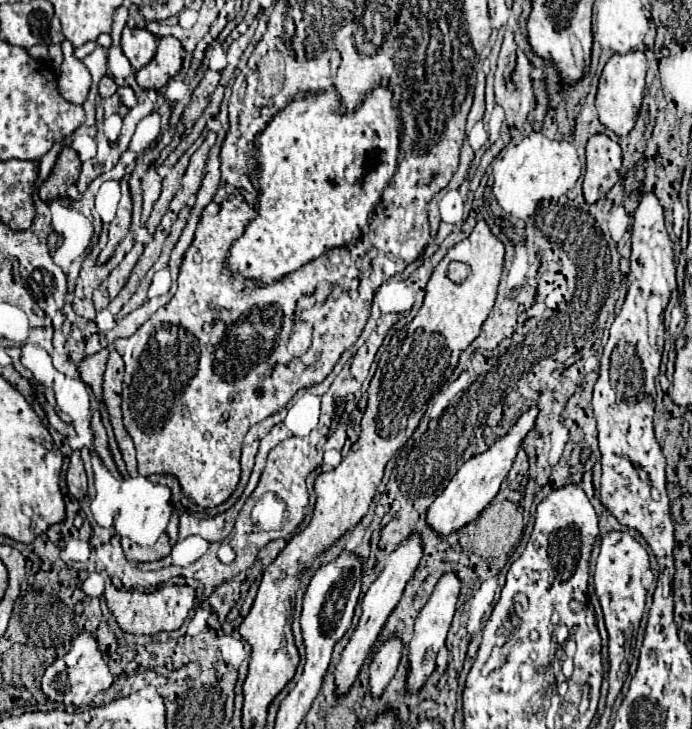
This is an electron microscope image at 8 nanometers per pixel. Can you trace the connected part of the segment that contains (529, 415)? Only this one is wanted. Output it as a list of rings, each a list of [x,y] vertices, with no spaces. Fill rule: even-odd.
[[[532,407],[528,409],[520,419],[518,423],[508,431],[508,435],[500,437],[486,453],[480,453],[480,455],[474,455],[472,459],[468,459],[460,469],[458,473],[452,477],[452,481],[446,485],[446,489],[442,491],[442,495],[438,495],[434,499],[434,503],[426,509],[426,523],[432,527],[432,531],[446,539],[450,533],[458,531],[460,527],[468,525],[470,521],[474,521],[480,511],[496,497],[502,481],[506,479],[510,467],[512,467],[512,461],[516,457],[516,451],[522,443],[522,439],[528,435],[528,431],[534,427],[534,419],[538,415],[538,409]]]

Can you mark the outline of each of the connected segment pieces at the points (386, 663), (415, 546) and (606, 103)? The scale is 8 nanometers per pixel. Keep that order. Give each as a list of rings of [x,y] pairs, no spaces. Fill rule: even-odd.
[[[388,639],[378,649],[370,663],[370,695],[380,697],[384,689],[388,687],[390,679],[394,677],[398,663],[402,657],[402,641],[400,639]]]
[[[410,535],[408,541],[400,543],[400,547],[388,557],[388,563],[384,567],[384,571],[378,575],[378,579],[370,585],[370,589],[366,591],[364,599],[362,599],[362,615],[360,615],[360,621],[358,621],[358,627],[356,631],[352,633],[348,645],[344,647],[342,651],[342,659],[340,663],[336,665],[336,671],[334,671],[334,695],[336,697],[342,697],[350,691],[350,687],[354,685],[362,665],[364,665],[364,659],[368,657],[372,645],[378,641],[378,635],[388,619],[388,615],[392,613],[392,609],[398,605],[400,597],[402,597],[402,591],[406,587],[406,583],[410,581],[414,569],[418,567],[418,561],[422,559],[422,543],[420,543],[420,537],[418,535]]]
[[[642,51],[626,53],[626,55],[612,55],[600,75],[598,95],[596,95],[596,109],[600,115],[600,123],[614,131],[618,137],[628,135],[634,129],[638,111],[646,97],[646,57]]]

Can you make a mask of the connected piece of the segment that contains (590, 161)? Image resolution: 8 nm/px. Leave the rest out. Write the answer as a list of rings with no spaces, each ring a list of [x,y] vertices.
[[[592,135],[586,145],[586,175],[584,175],[584,199],[596,203],[620,179],[622,153],[620,145],[608,135]]]

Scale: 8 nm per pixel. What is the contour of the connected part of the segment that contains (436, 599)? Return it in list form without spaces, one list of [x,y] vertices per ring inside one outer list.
[[[454,573],[442,575],[442,579],[438,581],[430,601],[424,605],[424,609],[416,617],[414,635],[408,643],[408,675],[406,675],[406,693],[408,695],[418,693],[436,667],[436,655],[438,655],[440,647],[444,647],[446,633],[448,633],[448,627],[450,627],[452,617],[454,617],[454,607],[456,607],[456,601],[458,601],[460,587],[462,587],[462,583]]]

